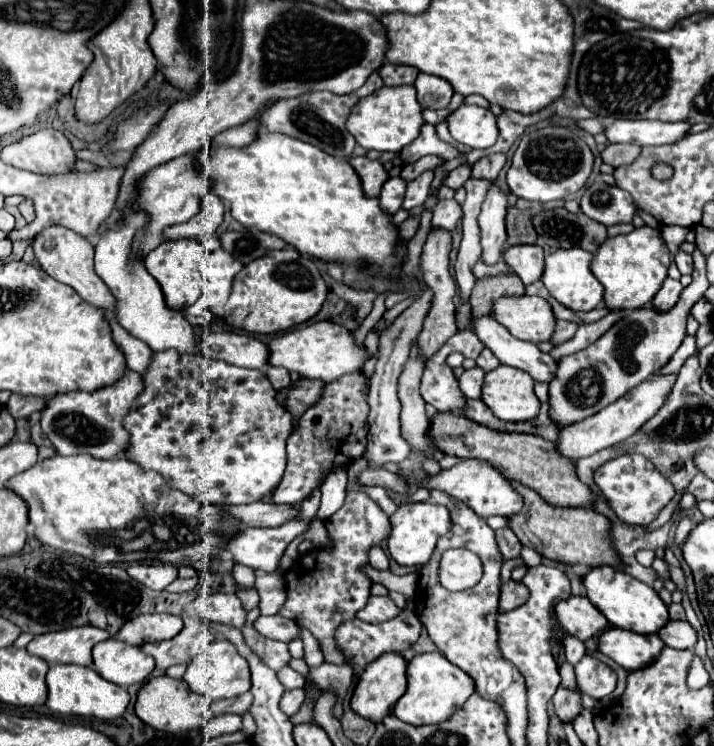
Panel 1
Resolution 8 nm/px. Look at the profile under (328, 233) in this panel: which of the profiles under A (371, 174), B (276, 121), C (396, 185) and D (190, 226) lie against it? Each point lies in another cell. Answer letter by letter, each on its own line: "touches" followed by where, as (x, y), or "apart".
A: touches (360, 181)
B: touches (305, 141)
C: touches (381, 209)
D: touches (218, 197)

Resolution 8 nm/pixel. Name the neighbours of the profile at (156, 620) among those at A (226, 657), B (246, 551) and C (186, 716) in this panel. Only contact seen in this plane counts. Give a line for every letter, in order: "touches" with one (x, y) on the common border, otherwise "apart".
A: apart
B: apart
C: apart

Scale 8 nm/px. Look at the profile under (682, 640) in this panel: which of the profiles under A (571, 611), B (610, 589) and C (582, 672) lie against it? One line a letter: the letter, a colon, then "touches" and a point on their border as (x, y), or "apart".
A: apart
B: touches (663, 625)
C: apart

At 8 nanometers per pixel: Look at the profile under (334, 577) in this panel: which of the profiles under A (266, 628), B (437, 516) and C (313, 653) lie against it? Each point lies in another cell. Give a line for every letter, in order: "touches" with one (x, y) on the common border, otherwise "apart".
A: touches (289, 619)
B: touches (390, 528)
C: touches (316, 639)

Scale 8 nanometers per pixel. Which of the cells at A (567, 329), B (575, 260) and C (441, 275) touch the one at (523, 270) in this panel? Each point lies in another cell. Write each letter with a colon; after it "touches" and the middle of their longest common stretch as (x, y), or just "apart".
A: apart
B: touches (543, 267)
C: apart

